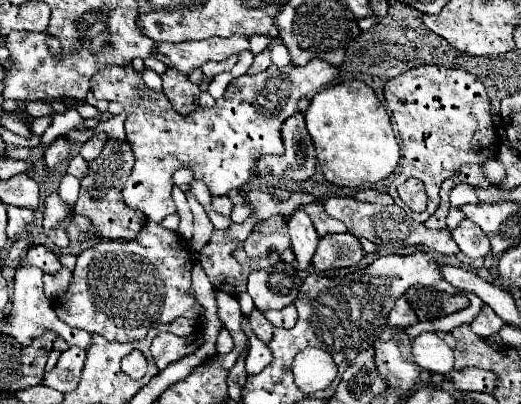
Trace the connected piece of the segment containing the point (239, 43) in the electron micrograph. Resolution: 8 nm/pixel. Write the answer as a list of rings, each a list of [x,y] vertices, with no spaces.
[[[238,34],[228,38],[206,38],[198,42],[158,44],[158,52],[170,58],[176,70],[186,74],[190,74],[194,68],[200,68],[208,60],[218,60],[218,56],[232,56],[248,48],[250,48],[248,38]]]

